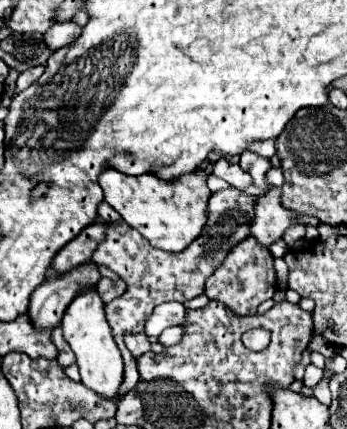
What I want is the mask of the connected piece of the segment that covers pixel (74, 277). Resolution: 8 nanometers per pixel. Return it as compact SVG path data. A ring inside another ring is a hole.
M84 265L80 269L74 269L60 279L44 281L32 295L28 317L32 319L32 325L36 329L54 329L60 325L62 315L68 307L68 303L74 299L74 295L86 287L96 285L100 279L96 265Z

